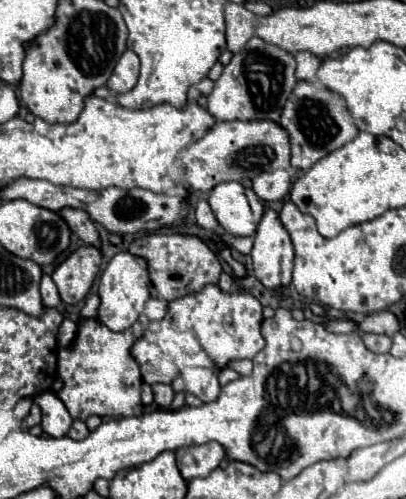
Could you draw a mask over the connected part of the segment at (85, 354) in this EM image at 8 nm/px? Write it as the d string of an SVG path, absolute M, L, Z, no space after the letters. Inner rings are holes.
M141 316L129 330L111 332L97 320L85 320L79 326L75 344L61 348L57 354L57 372L65 382L57 394L75 420L85 422L89 416L111 418L111 416L139 416L143 414L141 404L141 370L131 356L131 346L143 338L149 320Z

